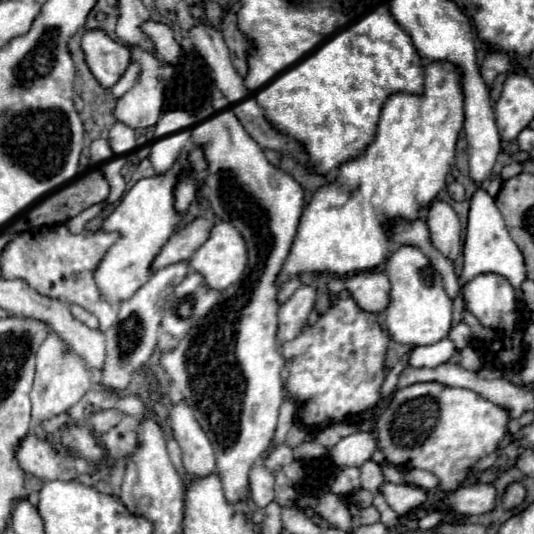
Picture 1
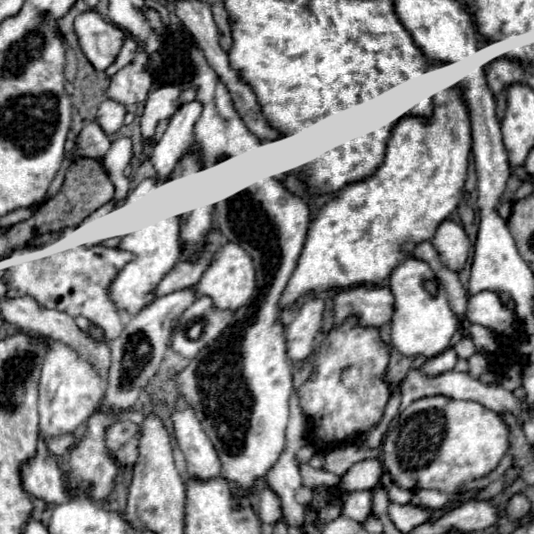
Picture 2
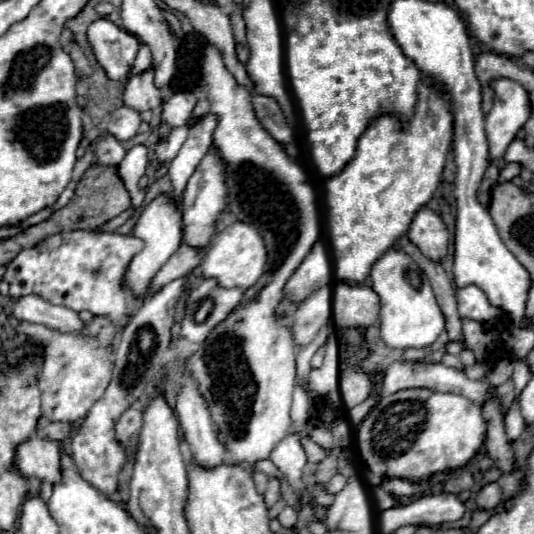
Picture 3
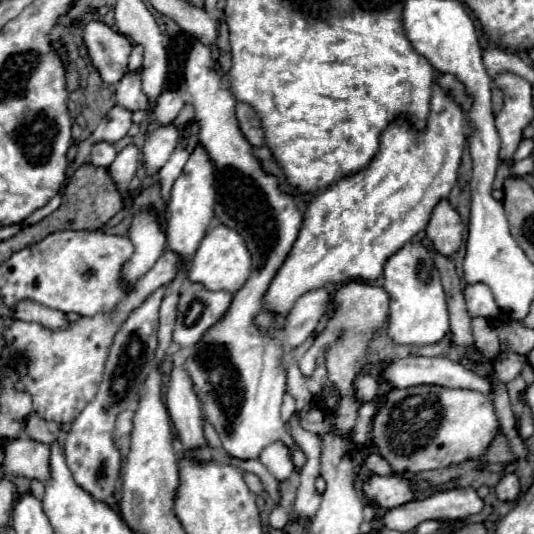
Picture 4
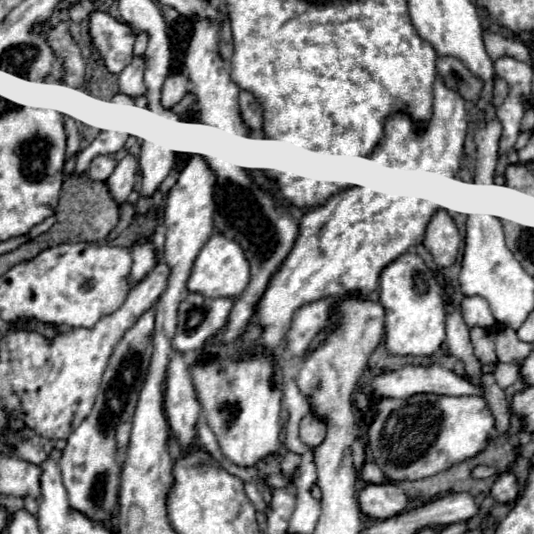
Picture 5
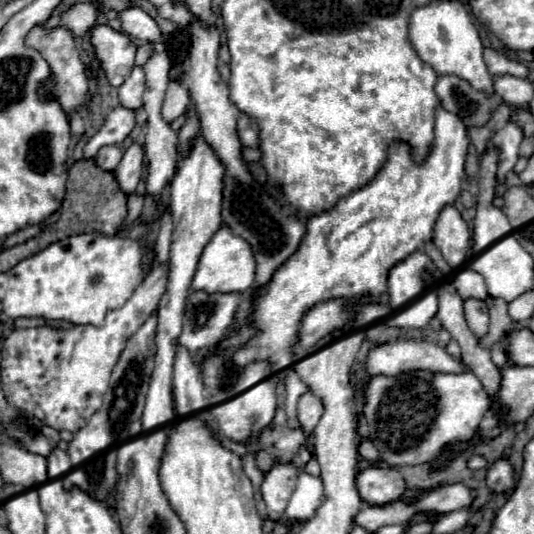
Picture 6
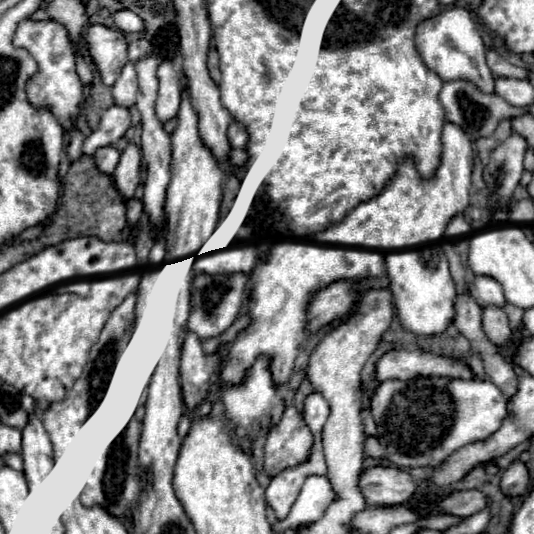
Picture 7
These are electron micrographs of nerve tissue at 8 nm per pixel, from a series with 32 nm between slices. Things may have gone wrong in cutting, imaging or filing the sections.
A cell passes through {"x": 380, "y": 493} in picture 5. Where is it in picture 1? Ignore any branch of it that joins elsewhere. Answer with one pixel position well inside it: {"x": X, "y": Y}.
{"x": 401, "y": 498}

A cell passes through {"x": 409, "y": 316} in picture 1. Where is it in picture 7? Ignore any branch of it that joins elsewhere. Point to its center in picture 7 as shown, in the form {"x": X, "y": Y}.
{"x": 423, "y": 291}

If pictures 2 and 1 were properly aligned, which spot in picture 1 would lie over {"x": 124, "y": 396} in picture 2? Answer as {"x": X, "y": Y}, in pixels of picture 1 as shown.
{"x": 117, "y": 383}

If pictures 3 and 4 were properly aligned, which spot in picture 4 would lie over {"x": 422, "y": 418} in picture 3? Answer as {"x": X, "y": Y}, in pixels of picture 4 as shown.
{"x": 437, "y": 414}

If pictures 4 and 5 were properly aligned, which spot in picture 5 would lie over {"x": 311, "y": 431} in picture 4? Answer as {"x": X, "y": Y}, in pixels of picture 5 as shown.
{"x": 308, "y": 444}

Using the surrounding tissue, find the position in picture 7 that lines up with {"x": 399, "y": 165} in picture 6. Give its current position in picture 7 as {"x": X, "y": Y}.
{"x": 407, "y": 176}

